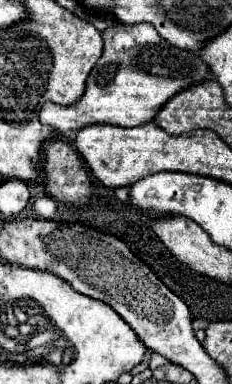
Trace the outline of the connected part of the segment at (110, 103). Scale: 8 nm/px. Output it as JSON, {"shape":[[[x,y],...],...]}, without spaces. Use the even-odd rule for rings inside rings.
{"shape":[[[116,24],[104,30],[102,38],[106,50],[92,68],[86,80],[86,90],[78,102],[72,106],[44,102],[40,110],[40,122],[58,134],[80,130],[88,124],[140,126],[150,122],[176,92],[210,78],[208,66],[196,56],[196,52],[190,54],[170,46],[150,24]]]}

